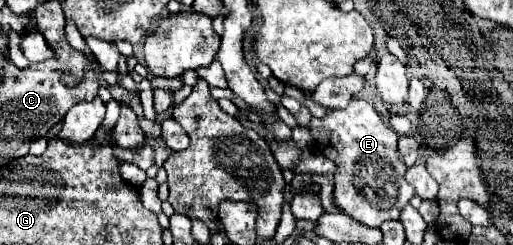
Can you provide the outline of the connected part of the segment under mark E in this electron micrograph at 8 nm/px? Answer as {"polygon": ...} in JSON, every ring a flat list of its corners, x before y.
{"polygon":[[353,98,345,110,327,112,323,118,311,118,309,132,319,154,335,162,335,200,365,226,381,226,387,220,399,220,399,212,413,198,413,186,405,182,407,166,397,150,395,130,381,120,377,110,359,98]]}

